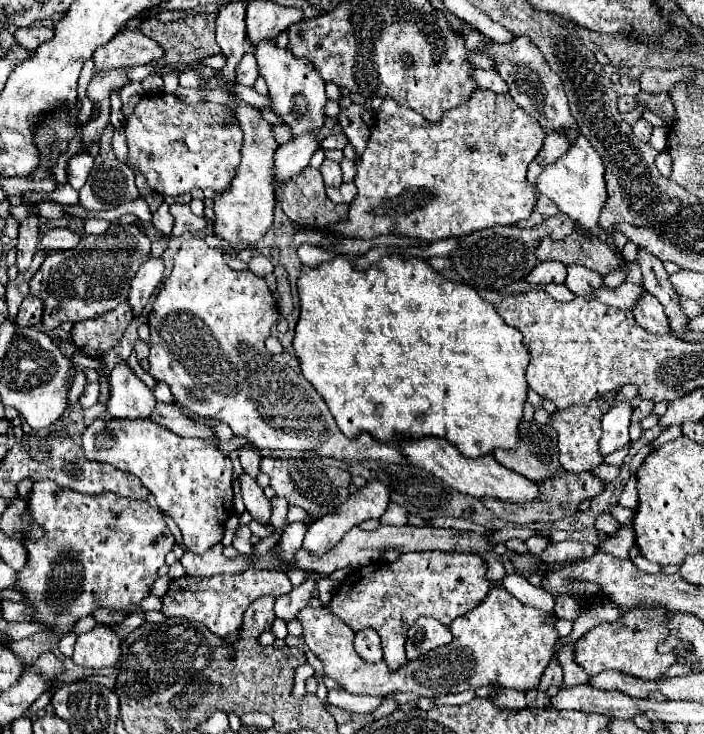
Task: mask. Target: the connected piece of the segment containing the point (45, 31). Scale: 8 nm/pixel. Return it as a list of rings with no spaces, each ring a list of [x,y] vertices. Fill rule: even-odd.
[[[19,27],[19,29],[15,29],[13,37],[19,41],[21,47],[35,49],[37,45],[41,45],[43,41],[49,41],[53,37],[53,29],[49,29],[49,27]]]

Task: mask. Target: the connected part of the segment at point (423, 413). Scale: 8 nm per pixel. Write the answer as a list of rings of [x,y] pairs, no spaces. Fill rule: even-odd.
[[[391,253],[383,257],[383,269],[355,269],[357,255],[337,255],[335,259],[321,263],[319,267],[303,265],[299,279],[297,279],[297,291],[301,299],[301,315],[299,323],[295,327],[295,339],[293,349],[297,353],[297,359],[301,363],[303,377],[317,389],[317,393],[325,399],[329,411],[333,413],[339,429],[347,437],[355,437],[361,431],[371,433],[375,439],[383,443],[395,443],[399,435],[407,435],[411,439],[419,437],[445,437],[465,457],[481,457],[491,453],[493,449],[515,449],[519,441],[519,421],[523,417],[523,401],[527,397],[527,381],[525,381],[525,369],[529,363],[527,347],[523,345],[523,337],[515,327],[509,327],[503,323],[503,319],[495,313],[495,307],[479,297],[479,293],[473,287],[467,287],[463,283],[453,283],[439,275],[425,259],[413,257],[405,259],[401,253]]]

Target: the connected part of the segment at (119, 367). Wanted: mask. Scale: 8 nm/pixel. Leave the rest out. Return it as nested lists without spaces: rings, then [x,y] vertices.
[[[127,359],[119,361],[111,373],[111,399],[107,411],[117,419],[149,417],[155,407],[151,389],[133,373]]]

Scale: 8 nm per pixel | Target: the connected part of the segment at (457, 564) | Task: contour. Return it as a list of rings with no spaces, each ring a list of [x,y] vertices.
[[[413,551],[403,553],[395,563],[379,561],[351,571],[329,601],[329,611],[343,619],[353,631],[371,627],[383,641],[383,659],[391,669],[407,663],[405,639],[409,627],[421,617],[429,615],[451,625],[453,619],[477,607],[487,591],[485,577],[487,563],[473,553],[445,553],[445,551]]]

